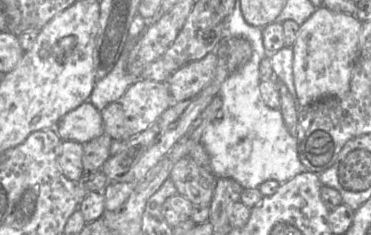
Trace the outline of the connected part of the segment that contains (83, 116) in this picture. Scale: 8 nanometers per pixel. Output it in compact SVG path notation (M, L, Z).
M88 100L66 113L55 129L63 141L76 141L83 145L104 133L101 113Z

